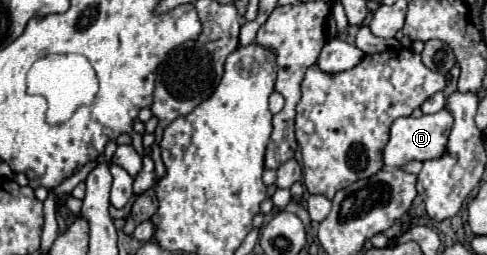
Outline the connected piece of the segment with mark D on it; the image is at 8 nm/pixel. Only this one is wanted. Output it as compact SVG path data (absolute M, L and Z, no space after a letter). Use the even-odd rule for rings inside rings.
M440 110L436 114L428 114L422 118L414 118L414 116L396 118L390 126L390 138L382 150L384 166L386 168L400 168L410 160L432 160L432 158L442 156L442 152L446 150L446 140L448 140L452 122L454 122L454 118L446 110Z

